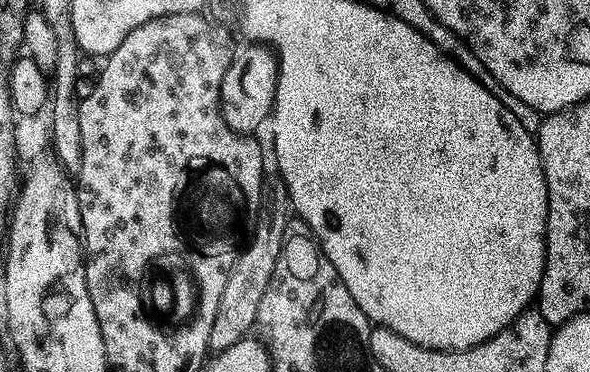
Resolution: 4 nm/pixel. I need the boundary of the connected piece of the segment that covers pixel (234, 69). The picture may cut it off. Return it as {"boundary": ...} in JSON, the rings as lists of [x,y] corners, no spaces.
{"boundary":[[[247,43],[239,53],[231,57],[221,81],[221,114],[225,123],[240,134],[252,134],[273,113],[278,59],[275,51],[262,43]]]}

